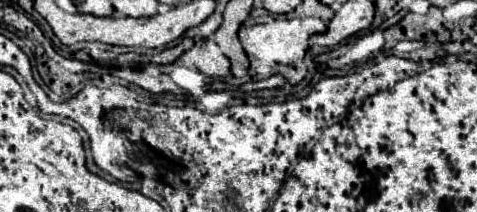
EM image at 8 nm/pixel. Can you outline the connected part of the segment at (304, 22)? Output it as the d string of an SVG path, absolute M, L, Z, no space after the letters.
M305 17L305 19L271 19L261 25L247 27L243 35L243 47L249 57L261 59L265 63L285 63L295 65L303 59L305 51L309 49L309 37L313 33L325 31L325 21L319 17Z

